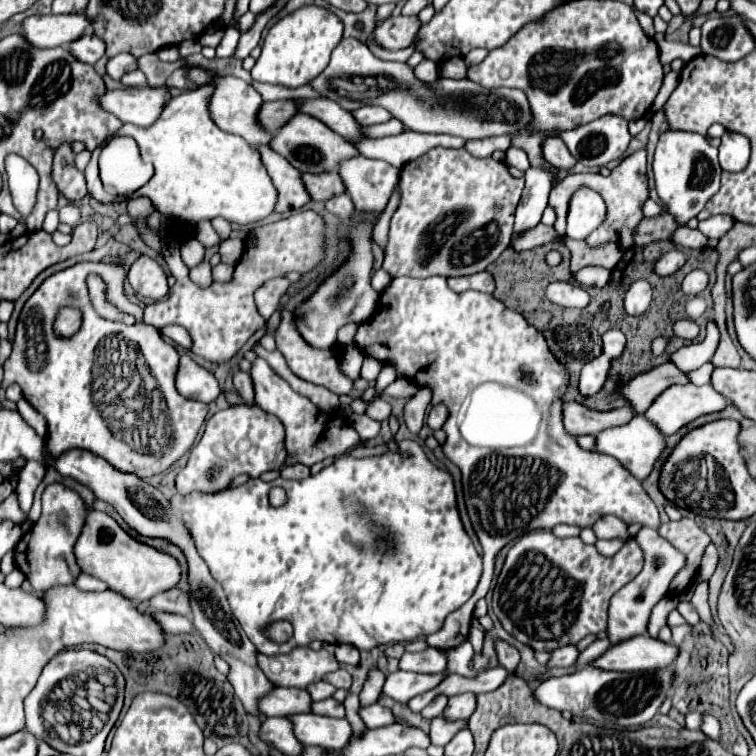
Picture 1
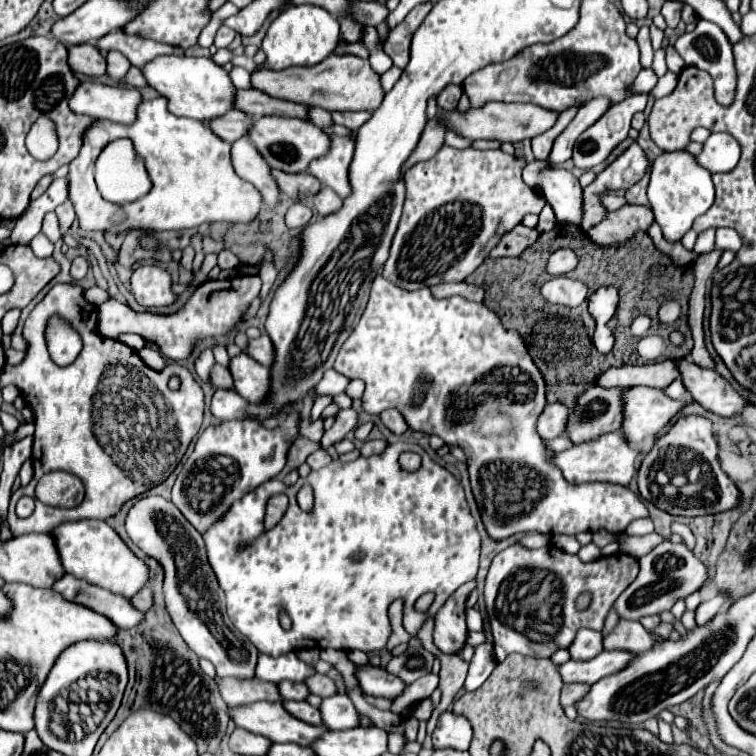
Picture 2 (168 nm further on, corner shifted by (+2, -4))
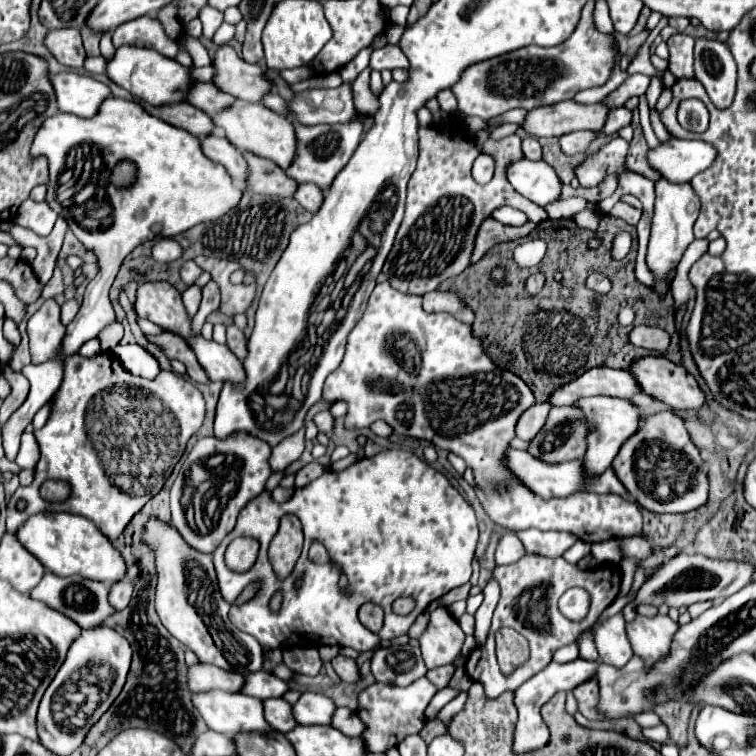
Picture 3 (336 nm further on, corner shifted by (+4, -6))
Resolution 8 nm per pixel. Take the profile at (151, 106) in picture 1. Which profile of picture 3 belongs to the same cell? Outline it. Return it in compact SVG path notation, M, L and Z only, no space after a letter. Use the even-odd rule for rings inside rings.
M56 73L50 79L54 81L54 91L58 91L58 107L64 113L94 117L100 111L100 105L112 97L110 87L90 75Z

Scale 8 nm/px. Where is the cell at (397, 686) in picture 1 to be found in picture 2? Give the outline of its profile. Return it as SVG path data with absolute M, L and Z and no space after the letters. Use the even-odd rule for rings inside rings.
M370 663L356 667L356 679L364 695L374 695L374 697L384 697L384 699L394 699L406 687L398 677Z

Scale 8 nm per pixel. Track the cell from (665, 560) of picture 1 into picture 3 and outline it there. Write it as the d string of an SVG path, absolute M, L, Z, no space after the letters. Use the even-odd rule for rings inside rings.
M678 553L676 557L664 561L660 567L652 571L652 575L646 579L646 583L638 589L632 605L668 605L668 607L682 607L682 605L692 605L698 601L708 601L708 599L726 599L746 587L752 581L754 567L750 563L742 561L714 561L708 557L700 555L688 555L688 553Z

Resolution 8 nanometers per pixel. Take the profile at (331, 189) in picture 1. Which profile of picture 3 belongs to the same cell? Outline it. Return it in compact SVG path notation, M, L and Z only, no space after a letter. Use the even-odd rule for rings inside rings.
M244 153L244 157L250 165L250 177L244 187L262 195L294 197L298 183L282 169L278 169L278 165L274 165L272 161L264 161L262 157L254 157L250 153Z

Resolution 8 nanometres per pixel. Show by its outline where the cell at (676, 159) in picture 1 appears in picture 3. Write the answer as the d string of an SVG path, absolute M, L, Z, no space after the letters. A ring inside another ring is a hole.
M660 177L656 181L656 205L654 205L654 219L652 219L652 235L650 235L650 245L648 245L648 267L650 271L656 275L658 285L656 291L658 293L666 293L668 291L668 273L672 269L676 269L684 249L694 241L692 235L692 227L694 221L700 213L700 197L696 195L696 191L692 189L692 185L686 183L672 183L664 177Z

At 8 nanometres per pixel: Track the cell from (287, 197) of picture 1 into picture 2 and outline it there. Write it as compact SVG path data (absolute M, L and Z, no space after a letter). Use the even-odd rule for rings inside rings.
M246 137L232 143L232 167L236 169L236 175L260 191L266 205L274 207L280 201L280 189L270 175L268 163Z

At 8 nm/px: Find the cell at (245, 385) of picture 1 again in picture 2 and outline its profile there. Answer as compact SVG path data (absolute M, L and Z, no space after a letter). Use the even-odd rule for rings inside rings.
M214 363L214 367L210 369L210 383L214 387L222 387L222 389L228 389L232 387L232 377L230 377L230 371L218 363Z

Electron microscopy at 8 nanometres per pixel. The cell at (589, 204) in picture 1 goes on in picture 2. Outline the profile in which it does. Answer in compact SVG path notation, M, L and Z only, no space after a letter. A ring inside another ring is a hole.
M536 159L524 167L522 177L528 187L540 189L560 223L580 225L582 187L570 171Z

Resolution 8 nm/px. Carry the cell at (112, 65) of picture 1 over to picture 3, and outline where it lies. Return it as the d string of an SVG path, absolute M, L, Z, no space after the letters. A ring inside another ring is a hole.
M56 29L46 37L46 47L54 57L66 67L84 67L86 51L82 47L80 31L76 29Z

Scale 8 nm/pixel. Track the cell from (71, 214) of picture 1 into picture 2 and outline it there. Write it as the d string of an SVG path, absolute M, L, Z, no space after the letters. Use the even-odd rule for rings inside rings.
M46 213L44 221L42 221L42 233L52 241L56 243L60 239L60 227L58 227L58 219L54 213Z

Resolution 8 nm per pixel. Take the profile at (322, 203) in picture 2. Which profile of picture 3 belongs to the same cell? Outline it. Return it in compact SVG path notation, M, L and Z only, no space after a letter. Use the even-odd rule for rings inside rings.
M304 183L298 187L294 199L304 207L308 209L310 213L316 213L324 201L324 191L318 189L316 185L310 185L310 183Z

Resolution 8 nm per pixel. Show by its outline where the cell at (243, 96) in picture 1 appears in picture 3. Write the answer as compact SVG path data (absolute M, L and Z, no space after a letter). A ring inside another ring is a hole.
M124 45L116 49L116 55L112 61L108 61L106 75L118 83L120 87L128 89L136 97L140 97L150 107L162 107L170 103L184 103L186 95L196 85L196 79L190 73L190 67L180 65L176 59L162 57L160 53L154 53L154 49L138 49L132 45Z

